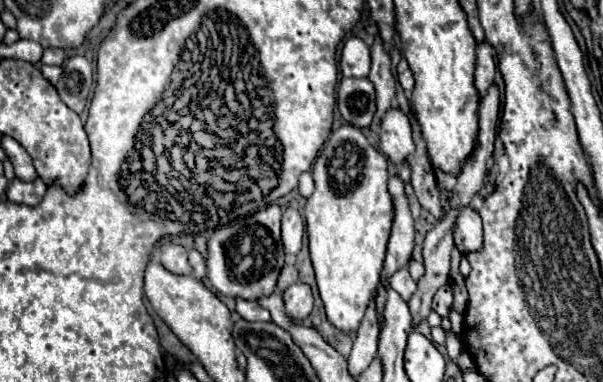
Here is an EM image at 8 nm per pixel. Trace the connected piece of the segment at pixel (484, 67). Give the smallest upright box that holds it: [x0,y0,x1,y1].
[475,44,495,100]

